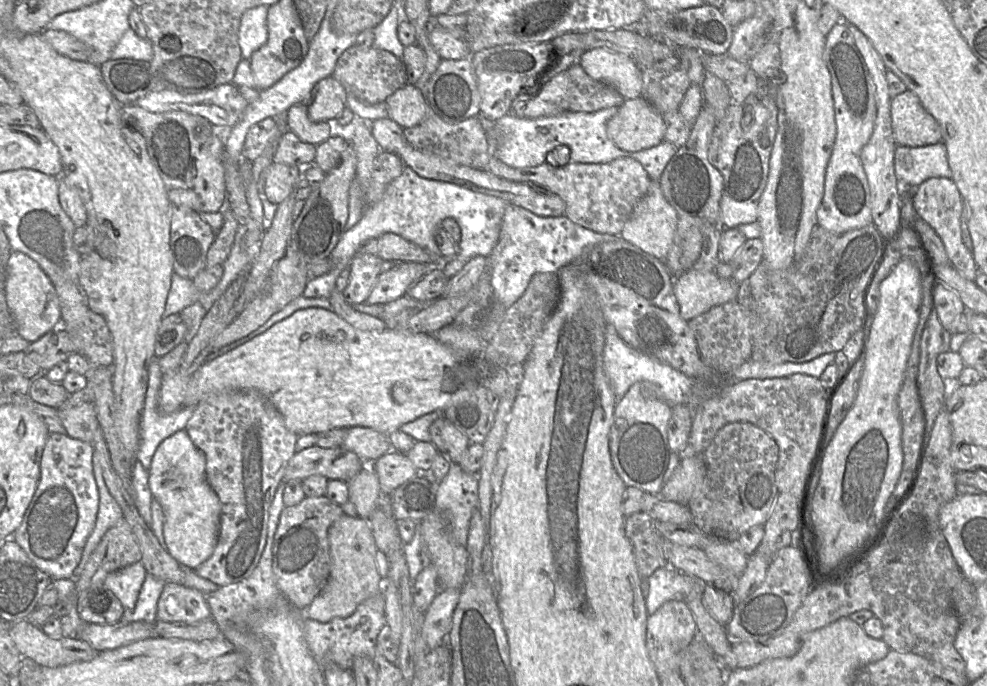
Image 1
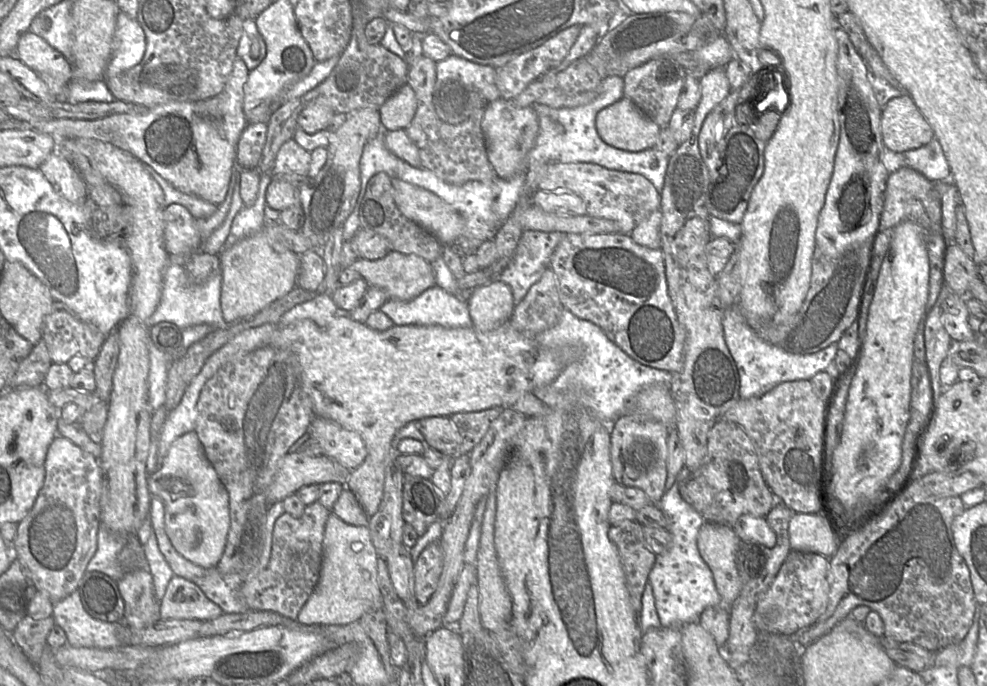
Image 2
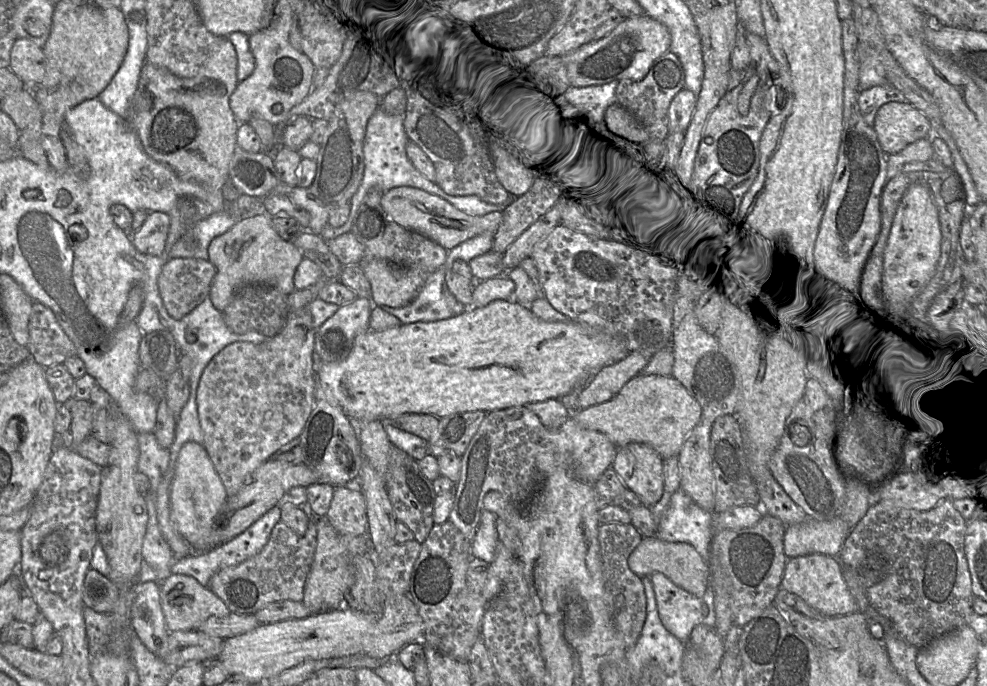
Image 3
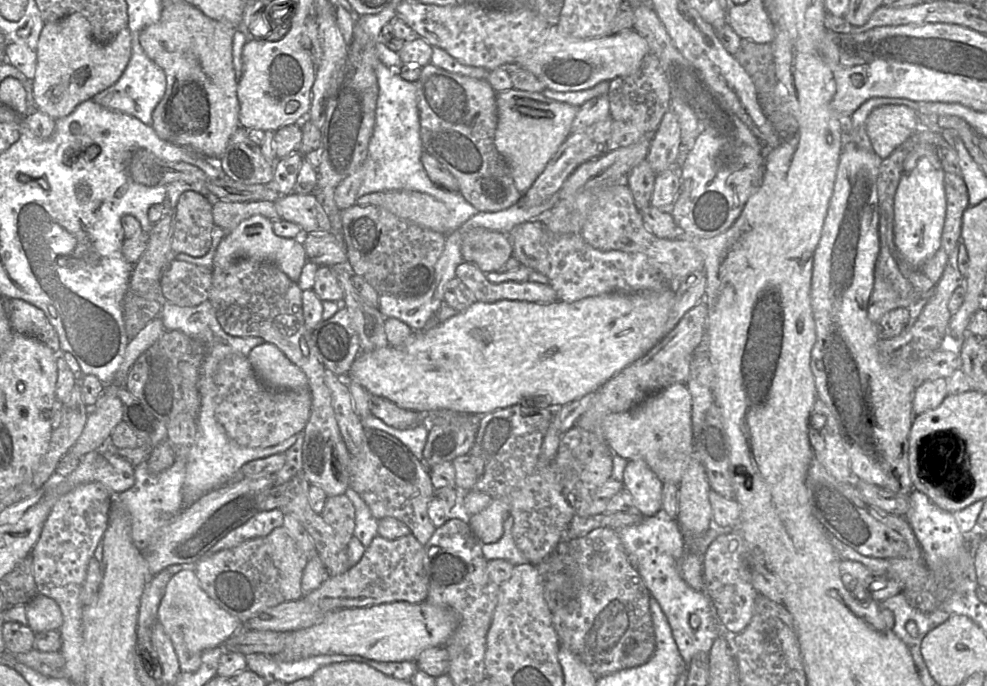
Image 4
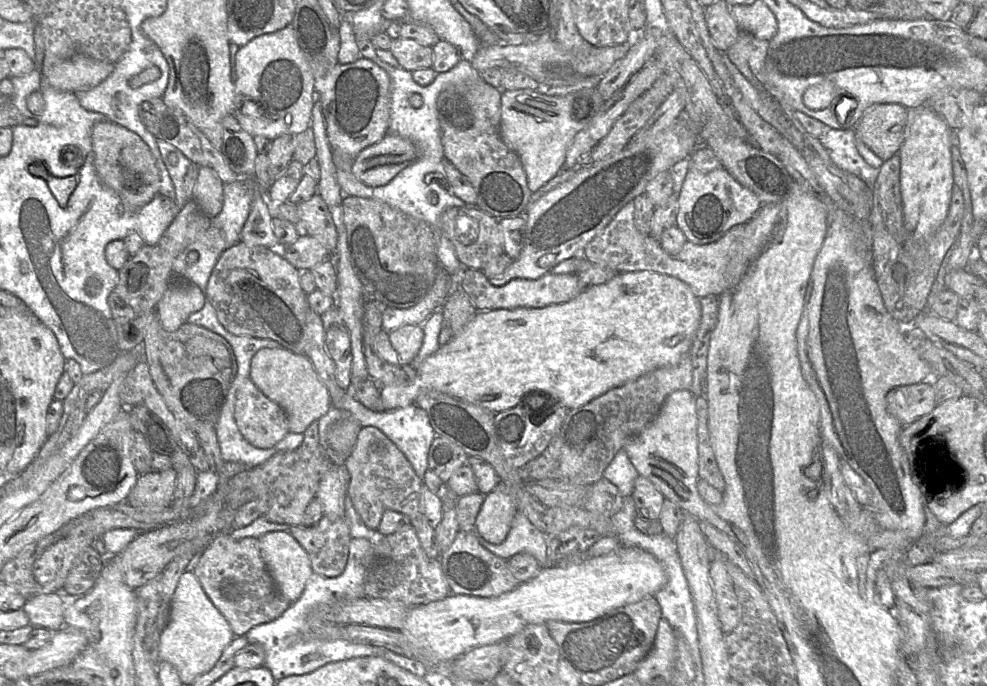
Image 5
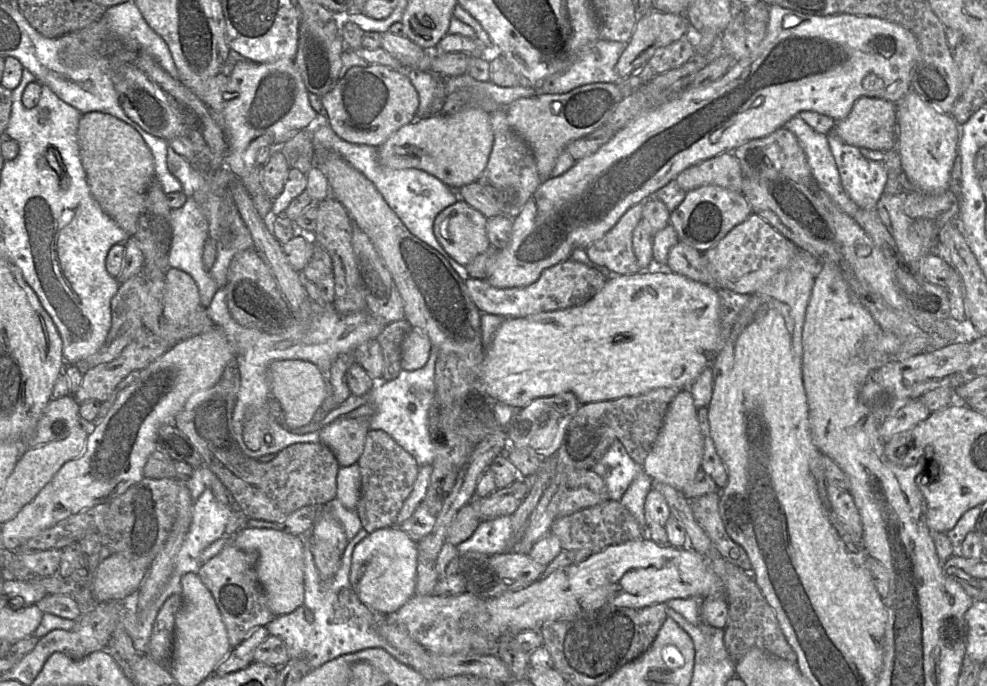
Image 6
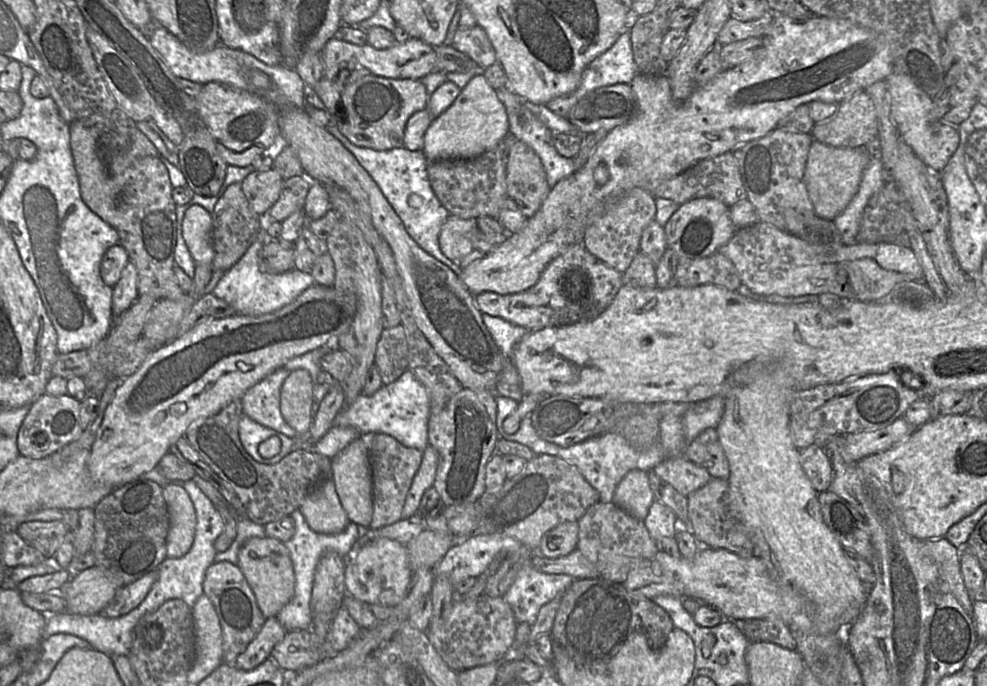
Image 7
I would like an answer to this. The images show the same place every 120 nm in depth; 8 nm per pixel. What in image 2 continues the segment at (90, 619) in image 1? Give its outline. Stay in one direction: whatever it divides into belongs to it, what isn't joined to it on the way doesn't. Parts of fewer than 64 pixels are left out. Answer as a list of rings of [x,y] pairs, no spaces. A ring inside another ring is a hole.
[[[86,572],[79,585],[82,604],[87,613],[105,622],[124,620],[124,600],[118,584],[102,572]]]

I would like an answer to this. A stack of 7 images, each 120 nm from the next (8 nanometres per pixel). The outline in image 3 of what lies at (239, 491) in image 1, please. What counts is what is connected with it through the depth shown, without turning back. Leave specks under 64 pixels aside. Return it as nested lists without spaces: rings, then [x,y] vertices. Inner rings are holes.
[[[304,306],[288,315],[286,325],[273,338],[253,344],[234,342],[216,354],[204,369],[197,390],[197,410],[204,435],[204,448],[226,490],[227,498],[236,494],[250,475],[277,450],[299,437],[314,406],[316,329],[312,314]]]

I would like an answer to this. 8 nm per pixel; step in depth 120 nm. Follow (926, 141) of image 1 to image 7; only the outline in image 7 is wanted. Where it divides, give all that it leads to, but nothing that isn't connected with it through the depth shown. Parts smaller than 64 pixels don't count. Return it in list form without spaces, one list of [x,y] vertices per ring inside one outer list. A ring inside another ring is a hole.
[[[858,91],[839,104],[833,117],[815,124],[811,133],[814,140],[837,148],[864,148],[878,137],[879,123],[875,105],[865,91]]]

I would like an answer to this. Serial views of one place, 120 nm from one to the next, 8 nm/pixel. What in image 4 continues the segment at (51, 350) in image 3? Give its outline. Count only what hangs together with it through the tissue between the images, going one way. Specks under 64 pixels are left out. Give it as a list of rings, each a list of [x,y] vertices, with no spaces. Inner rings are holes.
[[[18,298],[4,299],[4,307],[15,332],[37,339],[56,354],[61,351],[58,334],[43,310]]]

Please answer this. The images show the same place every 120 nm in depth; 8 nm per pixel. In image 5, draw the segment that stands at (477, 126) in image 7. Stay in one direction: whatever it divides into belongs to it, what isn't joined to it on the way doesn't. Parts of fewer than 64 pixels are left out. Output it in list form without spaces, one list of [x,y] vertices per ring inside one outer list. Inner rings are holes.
[[[386,134],[378,143],[363,149],[354,158],[351,171],[358,181],[368,186],[379,187],[386,185],[418,158],[419,151],[414,143],[398,135]]]

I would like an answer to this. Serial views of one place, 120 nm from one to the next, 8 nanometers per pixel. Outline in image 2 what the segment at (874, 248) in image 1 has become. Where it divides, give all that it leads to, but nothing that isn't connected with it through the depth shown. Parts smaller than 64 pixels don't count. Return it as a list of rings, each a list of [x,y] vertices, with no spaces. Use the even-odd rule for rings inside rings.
[[[867,241],[832,259],[815,246],[810,287],[798,312],[786,321],[765,322],[755,328],[750,325],[751,329],[765,342],[798,355],[815,353],[837,344],[858,319],[857,309],[870,266],[872,247],[873,241]]]

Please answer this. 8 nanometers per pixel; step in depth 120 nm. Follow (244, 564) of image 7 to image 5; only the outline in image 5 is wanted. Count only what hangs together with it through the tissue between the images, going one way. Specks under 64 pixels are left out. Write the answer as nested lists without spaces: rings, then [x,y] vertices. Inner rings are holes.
[[[289,531],[268,532],[258,539],[273,582],[284,598],[294,603],[301,597],[313,572],[307,552]]]

